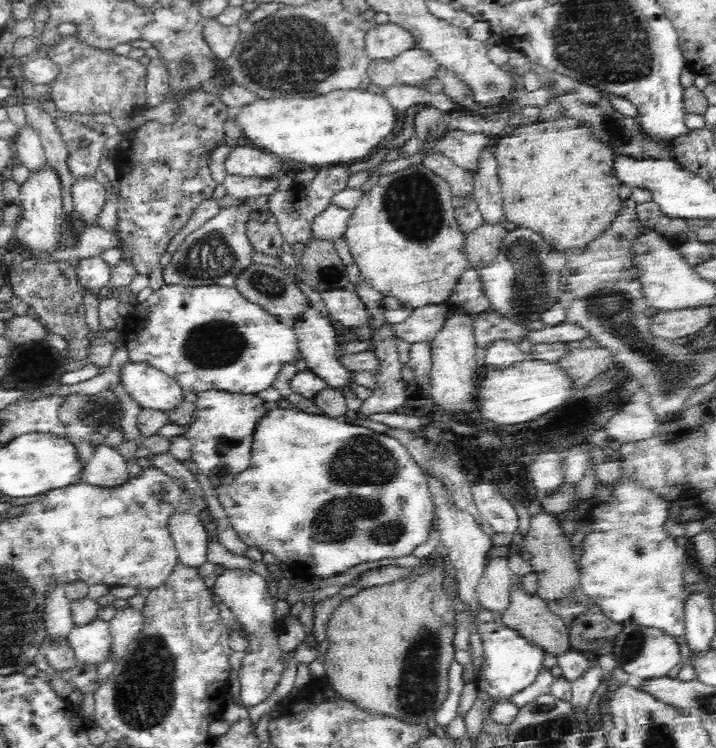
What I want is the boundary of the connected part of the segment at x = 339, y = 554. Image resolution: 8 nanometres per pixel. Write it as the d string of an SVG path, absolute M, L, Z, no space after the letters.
M276 408L260 415L251 434L250 468L243 470L232 485L218 487L217 494L227 518L240 540L249 547L256 546L261 552L274 554L279 561L289 566L310 568L312 578L330 580L350 568L366 562L378 562L384 558L398 558L412 554L414 548L428 540L433 528L435 506L429 491L426 471L417 463L410 451L396 438L380 434L370 427L352 424L346 420L334 419L319 414L308 414L295 408Z

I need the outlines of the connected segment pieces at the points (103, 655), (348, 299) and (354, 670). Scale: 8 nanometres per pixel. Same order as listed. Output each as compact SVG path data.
M94 618L92 624L74 626L68 643L74 651L77 662L82 667L98 667L110 658L112 650L112 633L108 622Z
M336 288L336 290L324 290L319 293L329 314L342 327L356 329L368 326L368 311L356 291Z
M436 555L420 564L420 569L422 569L422 574L414 580L396 580L392 584L382 584L382 586L372 586L364 588L362 591L358 592L356 595L352 595L348 598L344 598L340 602L340 608L336 610L336 614L328 620L326 625L326 651L325 657L322 662L324 669L326 670L326 678L330 681L332 689L336 691L338 697L342 697L344 701L350 701L352 705L356 706L356 709L364 711L368 715L374 715L378 717L379 715L386 715L392 718L406 723L406 725L422 725L423 723L432 724L435 715L438 710L442 707L442 704L447 700L447 694L449 690L449 668L450 663L454 660L454 652L456 651L453 647L453 620L455 613L453 612L453 606L451 606L451 601L447 598L446 593L443 592L443 566L445 565L444 558L440 555Z

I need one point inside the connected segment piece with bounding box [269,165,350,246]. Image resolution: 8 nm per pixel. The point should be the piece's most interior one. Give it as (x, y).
(294, 210)

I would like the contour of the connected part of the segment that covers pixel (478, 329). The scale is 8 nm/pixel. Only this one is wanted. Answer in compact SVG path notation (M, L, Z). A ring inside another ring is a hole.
M489 306L473 319L473 328L476 346L486 349L500 340L518 343L528 332L522 323L510 322L510 319L496 314Z

